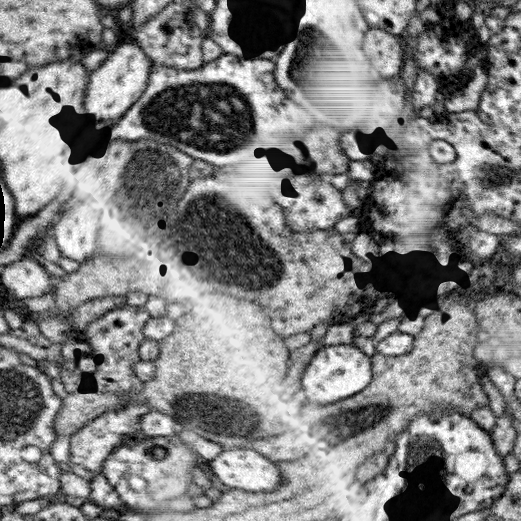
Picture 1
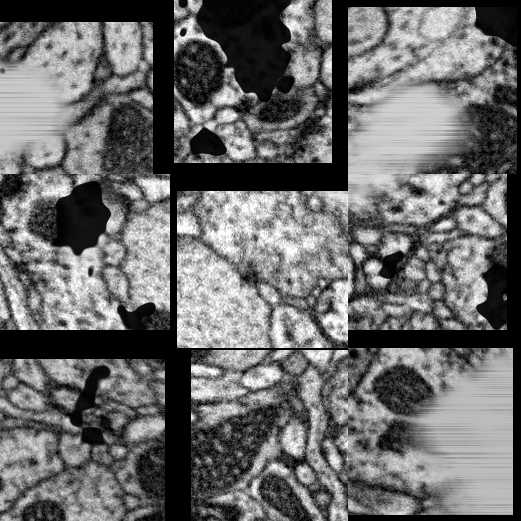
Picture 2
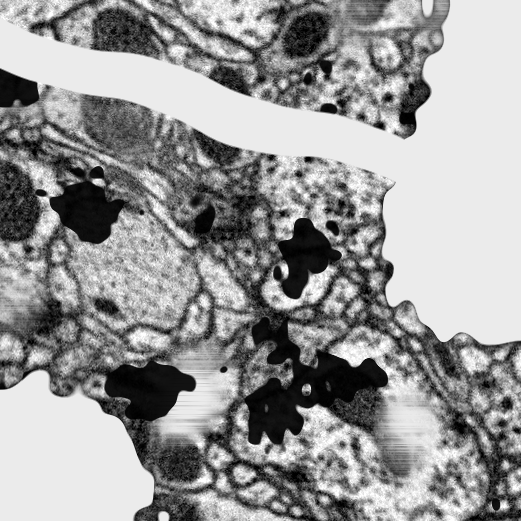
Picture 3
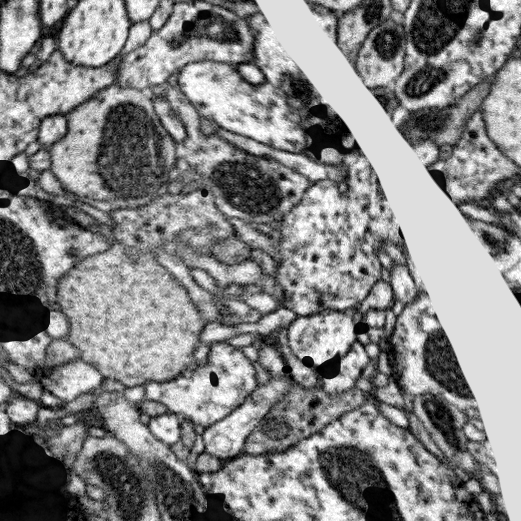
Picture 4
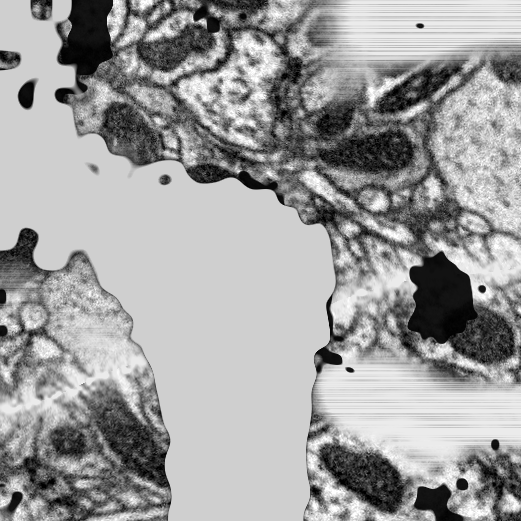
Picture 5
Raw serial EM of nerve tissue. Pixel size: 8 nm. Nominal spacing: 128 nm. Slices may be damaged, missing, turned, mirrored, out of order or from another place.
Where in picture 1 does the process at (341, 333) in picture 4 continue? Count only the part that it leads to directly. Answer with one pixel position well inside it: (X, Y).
(335, 374)

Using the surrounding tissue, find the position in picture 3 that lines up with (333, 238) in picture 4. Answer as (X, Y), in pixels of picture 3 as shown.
(302, 180)

